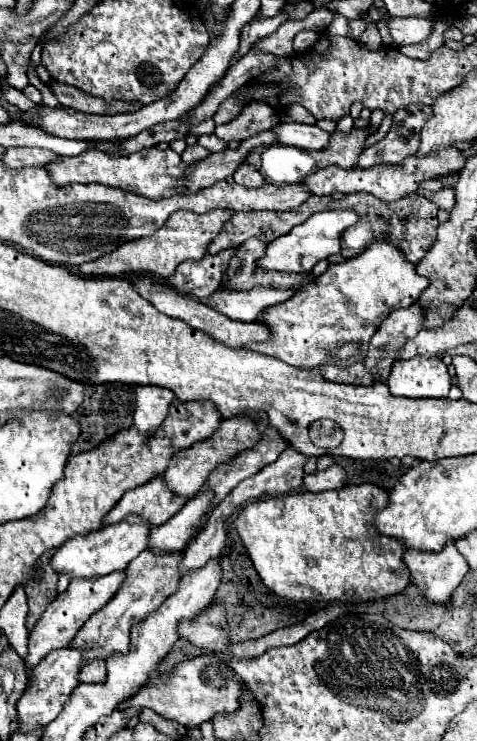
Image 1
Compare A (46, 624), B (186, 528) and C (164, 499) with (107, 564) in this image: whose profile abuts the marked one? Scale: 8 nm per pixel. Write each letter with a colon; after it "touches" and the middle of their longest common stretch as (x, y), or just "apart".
A: touches (97, 576)
B: touches (147, 537)
C: touches (129, 514)

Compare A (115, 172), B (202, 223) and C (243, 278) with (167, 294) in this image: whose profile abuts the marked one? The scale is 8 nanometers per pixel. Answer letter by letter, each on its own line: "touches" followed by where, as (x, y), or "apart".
A: apart
B: touches (148, 275)
C: apart

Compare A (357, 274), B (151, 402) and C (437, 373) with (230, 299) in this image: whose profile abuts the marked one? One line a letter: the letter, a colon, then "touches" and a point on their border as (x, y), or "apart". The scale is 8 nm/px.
A: touches (277, 303)
B: apart
C: apart

